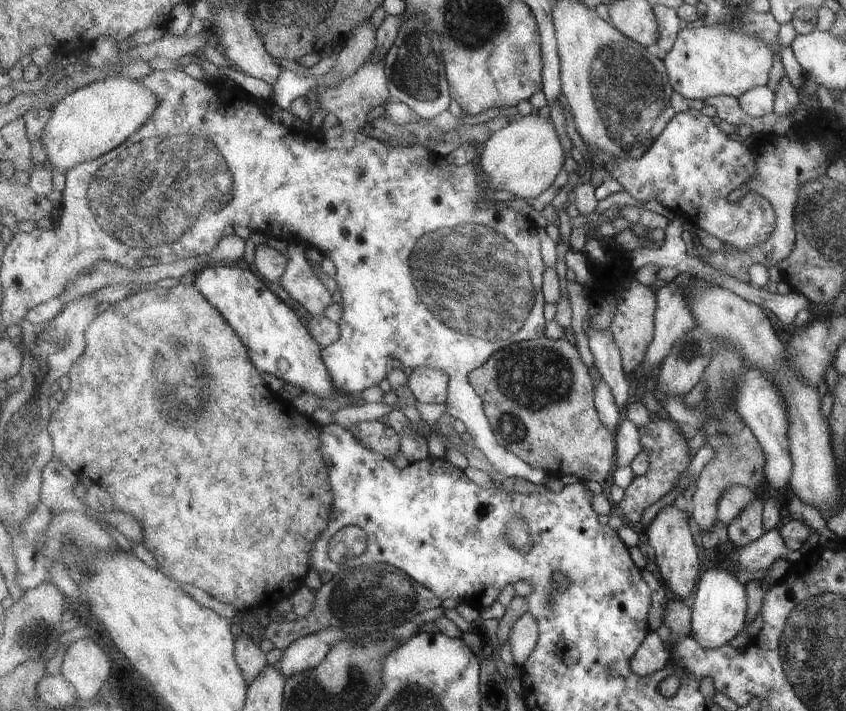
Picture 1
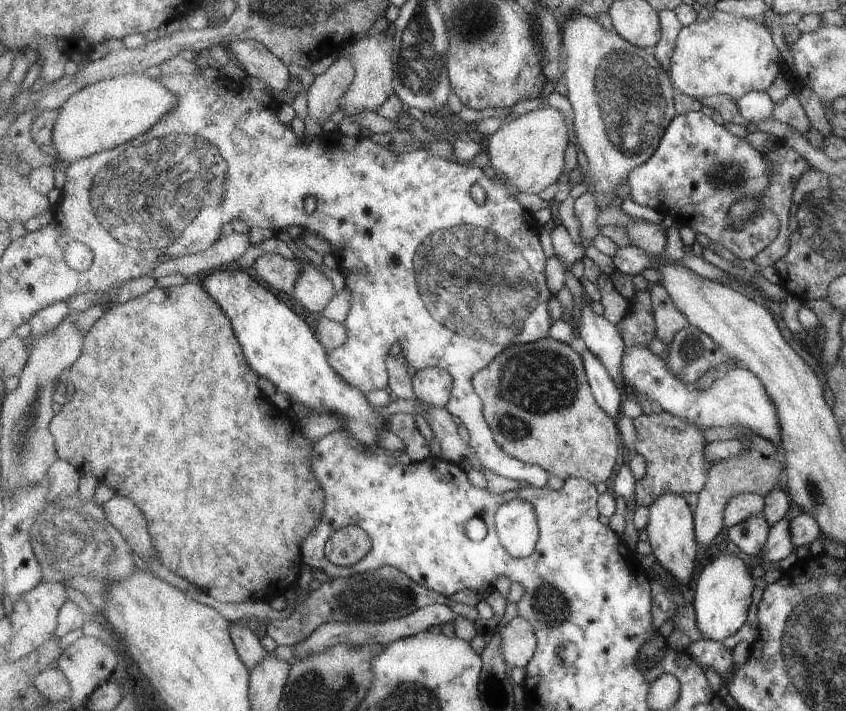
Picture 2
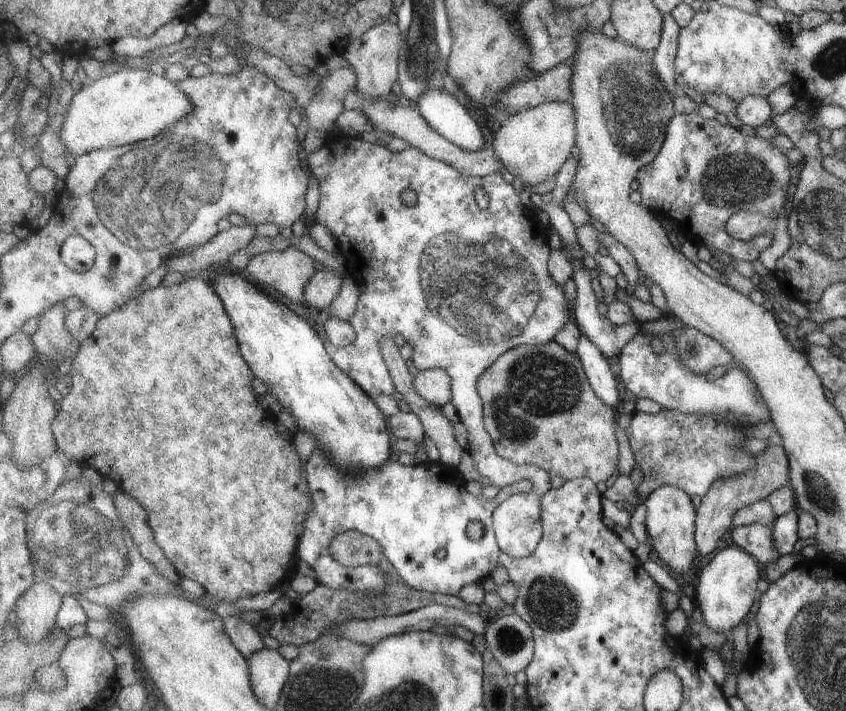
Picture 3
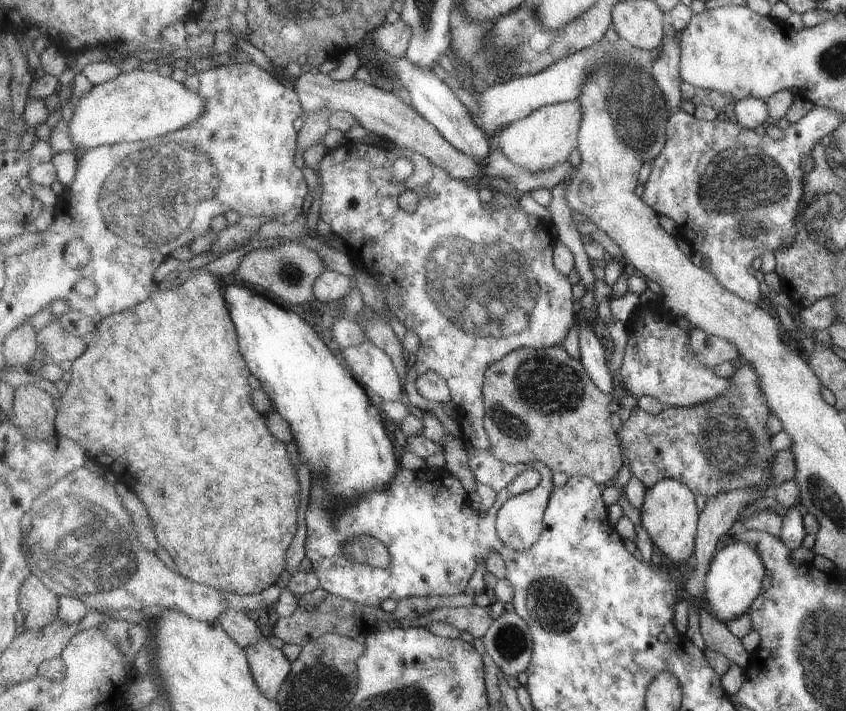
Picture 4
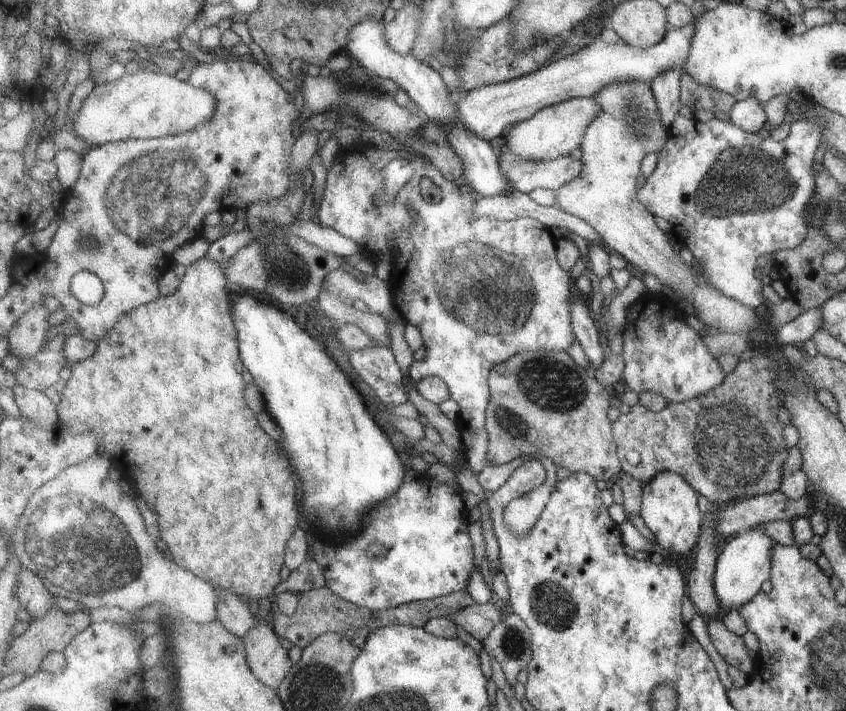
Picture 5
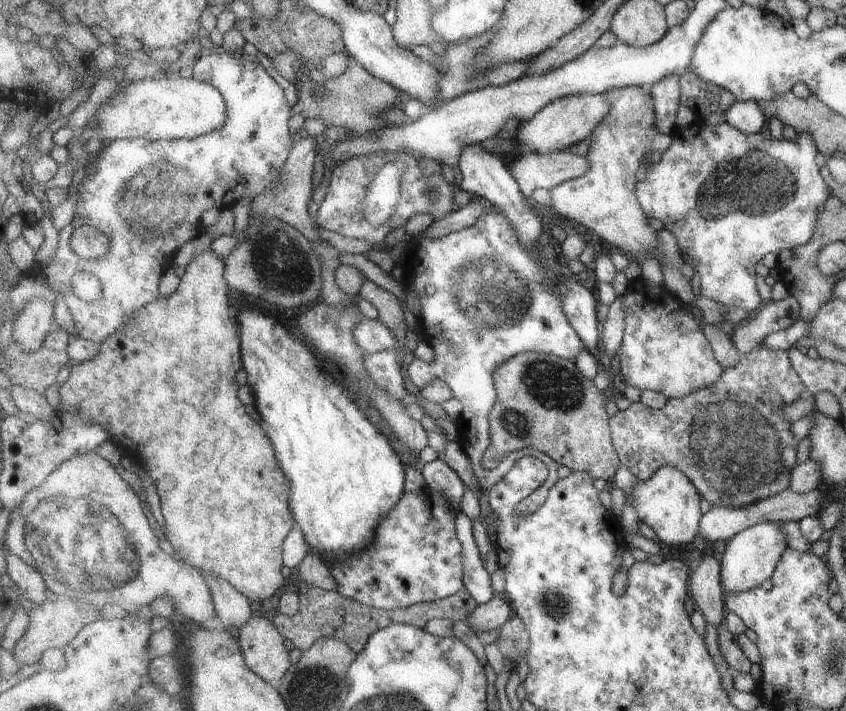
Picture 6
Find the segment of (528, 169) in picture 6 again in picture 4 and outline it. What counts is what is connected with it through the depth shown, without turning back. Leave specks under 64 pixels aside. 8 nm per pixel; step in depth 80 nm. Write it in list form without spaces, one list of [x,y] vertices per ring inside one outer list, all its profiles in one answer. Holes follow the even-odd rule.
[[[305,69],[293,82],[294,89],[300,96],[301,110],[313,112],[318,108],[330,108],[332,111],[343,110],[349,112],[357,122],[377,137],[392,141],[397,147],[407,147],[424,154],[427,158],[450,172],[456,179],[480,178],[498,176],[508,178],[519,191],[527,192],[537,189],[551,189],[566,181],[567,177],[573,178],[577,167],[571,162],[555,165],[552,169],[544,171],[530,171],[516,165],[509,160],[500,148],[490,150],[490,153],[482,159],[468,155],[459,150],[452,142],[449,142],[441,131],[431,124],[413,105],[407,105],[399,98],[395,91],[385,91],[367,81],[351,78],[346,81],[329,79],[329,76],[321,73],[307,72]]]

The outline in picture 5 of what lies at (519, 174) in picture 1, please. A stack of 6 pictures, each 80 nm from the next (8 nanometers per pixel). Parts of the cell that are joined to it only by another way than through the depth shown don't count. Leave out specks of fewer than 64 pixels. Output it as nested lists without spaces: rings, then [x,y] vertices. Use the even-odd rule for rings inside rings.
[[[575,97],[542,108],[531,119],[512,126],[505,137],[505,150],[530,161],[551,161],[564,157],[581,143],[588,124],[597,116],[600,106],[593,97]]]

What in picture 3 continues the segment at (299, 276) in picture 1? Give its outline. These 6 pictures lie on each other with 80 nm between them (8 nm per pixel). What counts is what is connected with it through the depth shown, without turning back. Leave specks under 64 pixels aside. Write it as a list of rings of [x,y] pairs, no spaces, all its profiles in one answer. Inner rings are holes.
[[[316,272],[306,284],[304,301],[319,311],[325,312],[341,292],[343,283],[343,277],[339,278],[331,272]]]

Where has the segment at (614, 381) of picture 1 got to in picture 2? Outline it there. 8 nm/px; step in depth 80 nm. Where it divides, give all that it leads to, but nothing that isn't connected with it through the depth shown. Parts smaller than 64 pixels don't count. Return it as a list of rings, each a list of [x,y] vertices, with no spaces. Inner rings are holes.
[[[585,291],[577,331],[587,348],[601,360],[620,391],[625,392],[627,382],[622,370],[627,344],[618,325],[609,322],[603,316],[599,306],[589,299]]]

